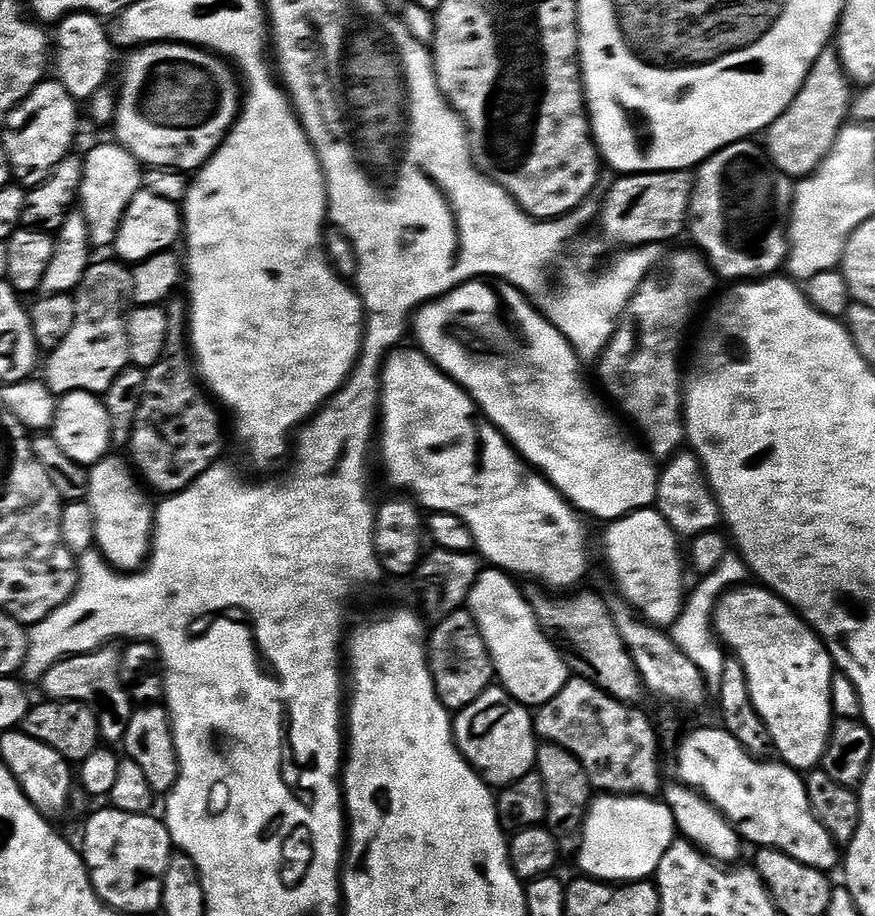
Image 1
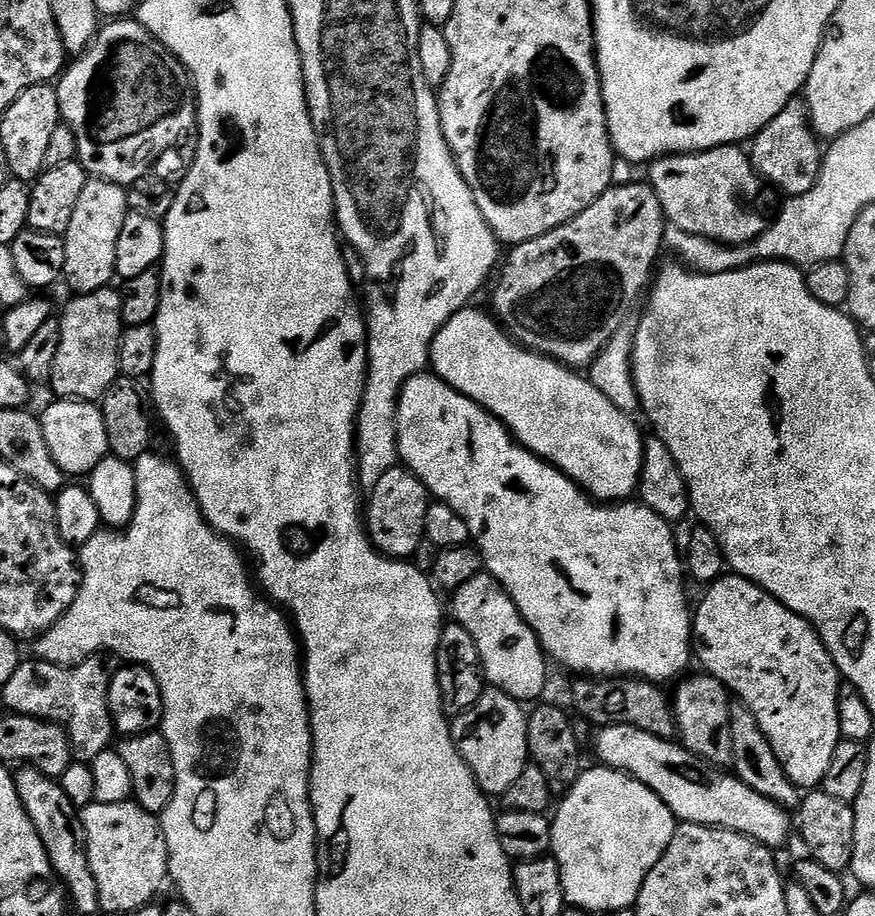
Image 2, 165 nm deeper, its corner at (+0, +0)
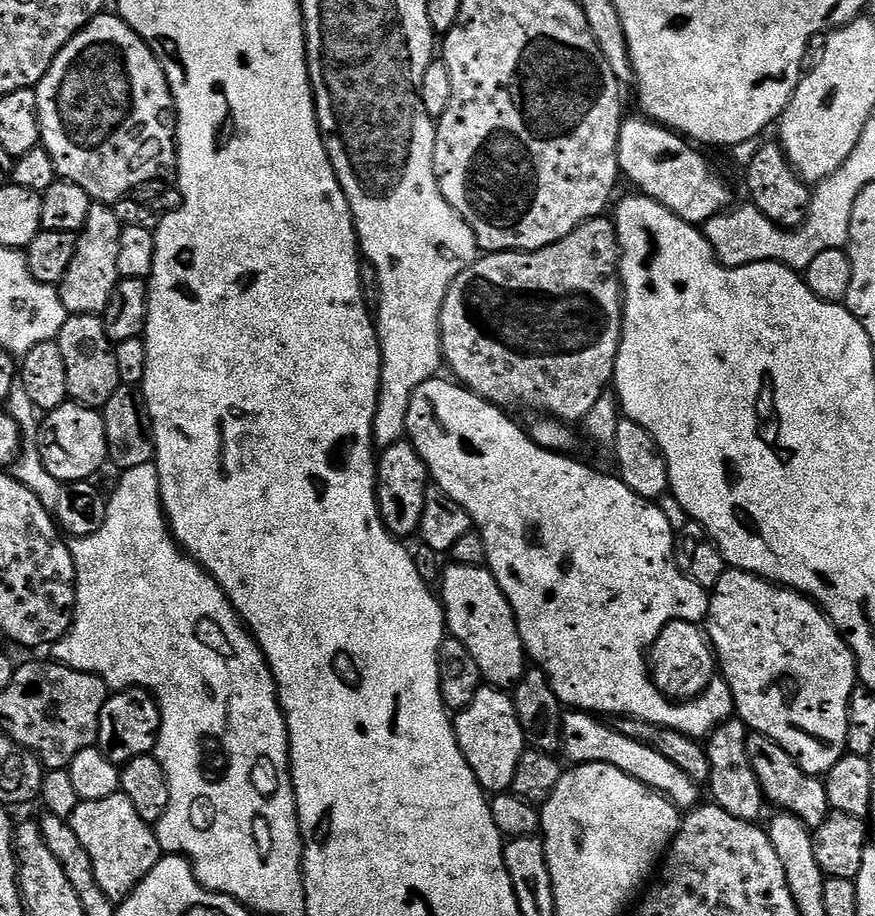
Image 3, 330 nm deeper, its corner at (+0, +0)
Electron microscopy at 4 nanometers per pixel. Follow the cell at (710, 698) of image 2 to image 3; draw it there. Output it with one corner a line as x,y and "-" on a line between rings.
729,718
713,730
707,737
706,747
710,758
710,778
706,785
706,792
710,795
711,803
718,805
726,814
734,818
742,818
742,822
757,823
766,809
764,791
758,786
754,778
754,769
746,758
746,742
750,735
749,728
739,718

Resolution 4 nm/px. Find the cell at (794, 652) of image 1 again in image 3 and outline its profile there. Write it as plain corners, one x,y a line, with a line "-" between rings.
728,568
710,590
706,635
715,651
719,675
730,686
735,715
749,730
778,742
811,776
823,777
845,756
850,694
858,687
856,659
847,639
813,600
740,568

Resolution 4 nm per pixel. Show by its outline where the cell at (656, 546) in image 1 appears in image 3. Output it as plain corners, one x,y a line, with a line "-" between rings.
433,378
422,382
422,386
418,386
418,390
414,390
414,394
410,398
410,414
406,418
407,439
416,447
418,454
426,462
429,477
434,481
435,487
450,494
450,498
454,498
454,502
458,502
458,506
462,506
462,510
466,510
470,514
475,531
480,533
482,542
486,542
486,558
488,559
486,567
498,582
502,594
506,594
516,615
516,625
524,643
527,659
535,667
544,671
554,694
558,694
561,705
572,710
599,714
601,717
612,716
611,718
641,720
644,724
657,724
663,728
678,730
682,734
693,736
699,741
711,736
713,730
729,719
734,712
728,683
723,678
714,678
700,696
696,696
693,700
677,702
668,699
656,688
649,671
649,661
646,659
649,648
652,647
660,631
668,623
684,620
686,623
703,625
708,618
710,599
709,589
698,586
698,582
690,582
690,578
686,578
676,568
674,527
672,528
671,522
668,521
667,514
659,508
661,505
651,500
643,500
638,494
634,494
634,490
630,490
630,486
621,482
619,475
607,476
604,472
595,472
594,469
587,468
586,465
579,464
576,460
571,460
571,455
543,448
532,439
525,429
523,432
508,417
511,415
505,409
499,408
497,404
491,404
489,400
484,400
459,382
440,379

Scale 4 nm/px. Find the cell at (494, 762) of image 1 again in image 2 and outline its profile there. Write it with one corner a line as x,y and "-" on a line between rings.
489,687
478,698
478,702
468,712
462,712
451,721
452,740
456,743
458,754
466,762
466,766
474,774
478,786
489,797
503,797
514,781
520,777
522,770
529,767
530,757
528,754
528,717
521,701
510,698
506,693
497,688

